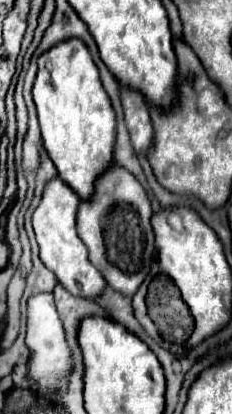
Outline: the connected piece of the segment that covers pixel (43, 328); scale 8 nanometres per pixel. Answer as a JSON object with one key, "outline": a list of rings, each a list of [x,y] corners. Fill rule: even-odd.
{"outline":[[[39,293],[27,301],[27,347],[31,349],[27,361],[27,379],[39,383],[39,395],[45,397],[45,388],[54,387],[65,391],[69,384],[69,374],[73,369],[73,353],[65,339],[63,323],[55,311],[53,295]],[[32,377],[32,378],[31,378]]]}

